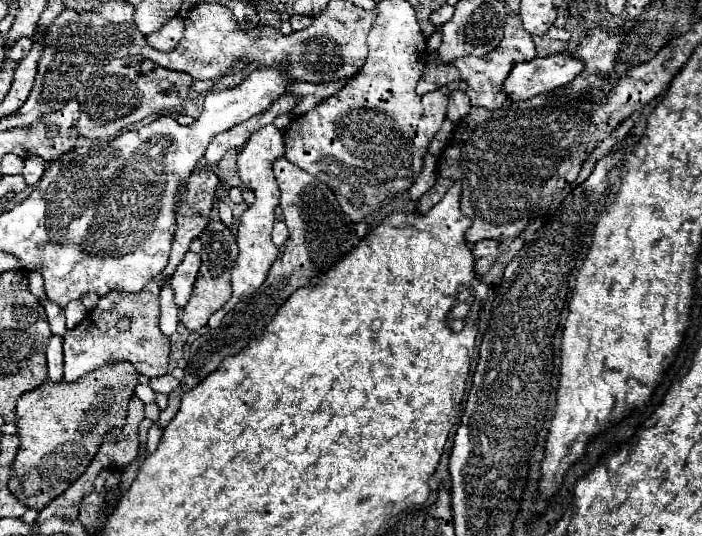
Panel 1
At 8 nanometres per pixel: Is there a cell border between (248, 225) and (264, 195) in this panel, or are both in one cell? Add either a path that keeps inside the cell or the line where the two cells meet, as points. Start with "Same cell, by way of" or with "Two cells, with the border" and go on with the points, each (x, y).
Same cell, by way of (257, 211)

